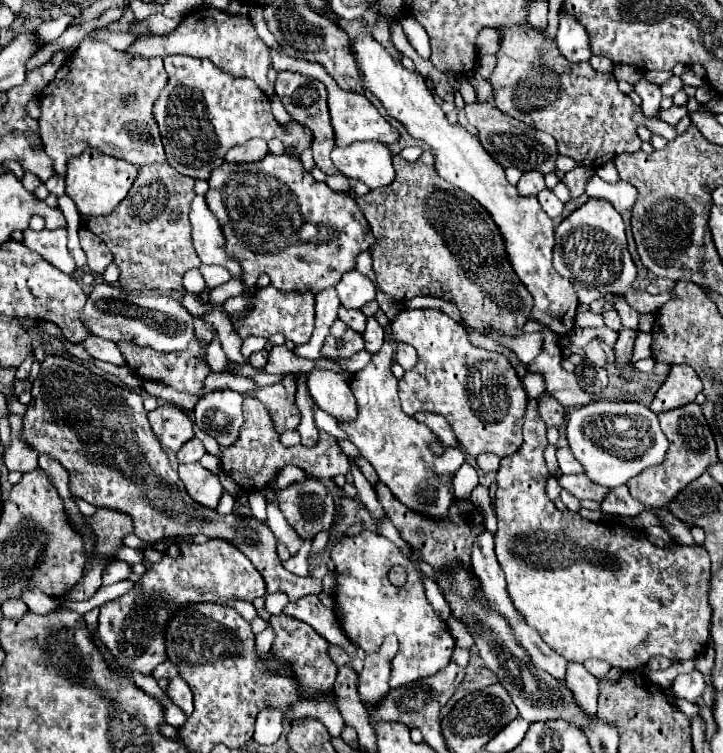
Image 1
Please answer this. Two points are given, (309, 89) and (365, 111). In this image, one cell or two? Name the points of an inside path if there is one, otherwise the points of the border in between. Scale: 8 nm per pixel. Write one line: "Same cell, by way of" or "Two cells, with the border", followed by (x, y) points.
Two cells, with the border (279, 72), (291, 71), (308, 75), (308, 77), (313, 77), (325, 84), (328, 92), (328, 107), (334, 130), (334, 141), (337, 143), (337, 147)

